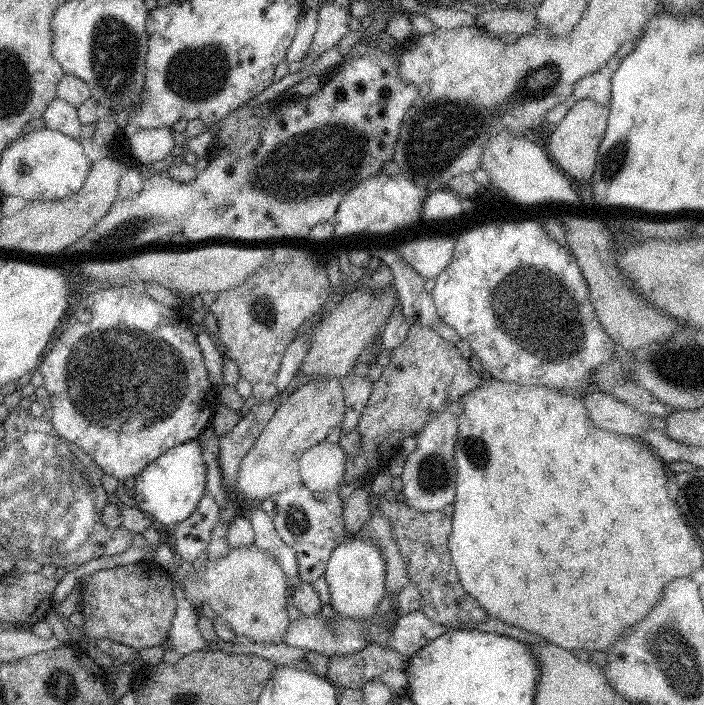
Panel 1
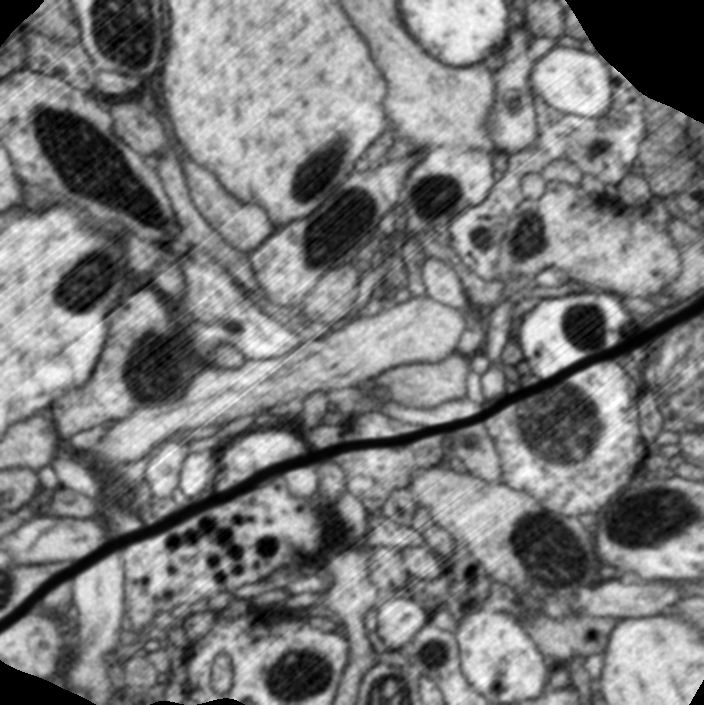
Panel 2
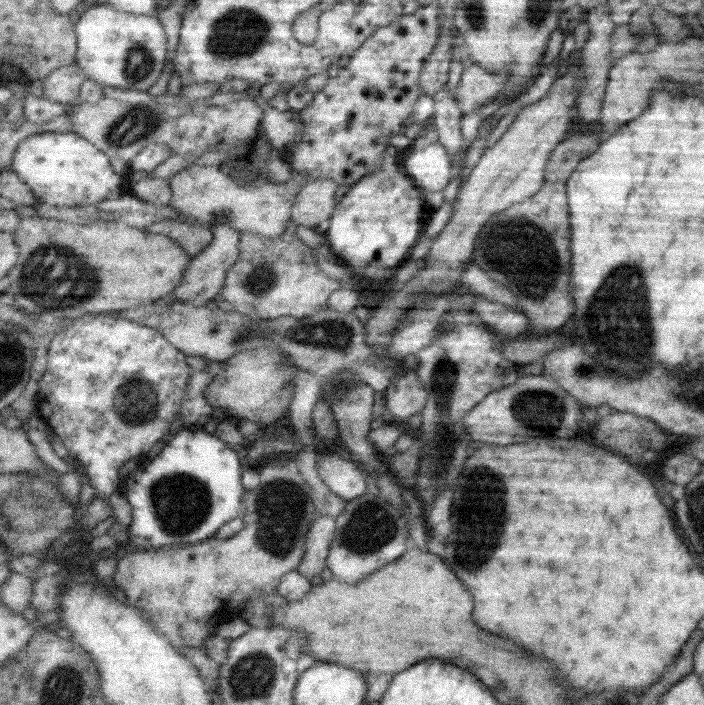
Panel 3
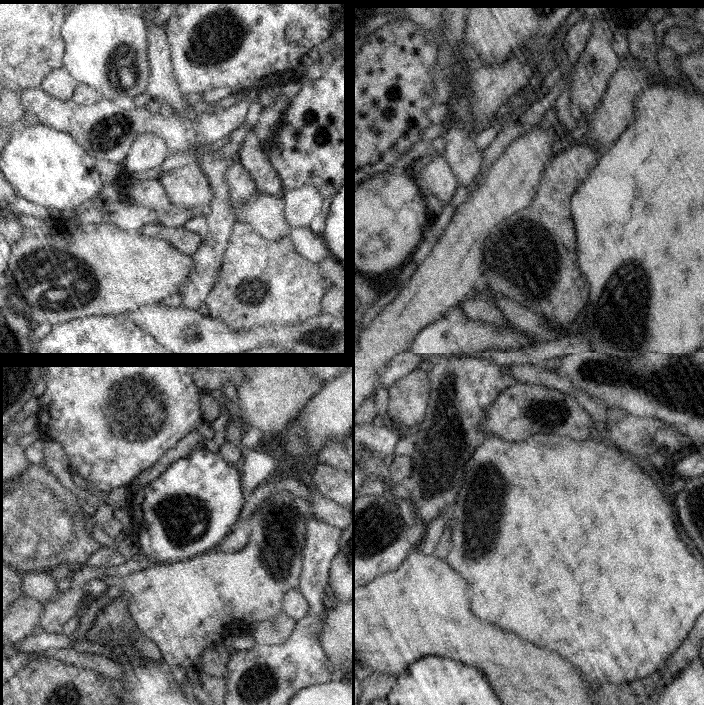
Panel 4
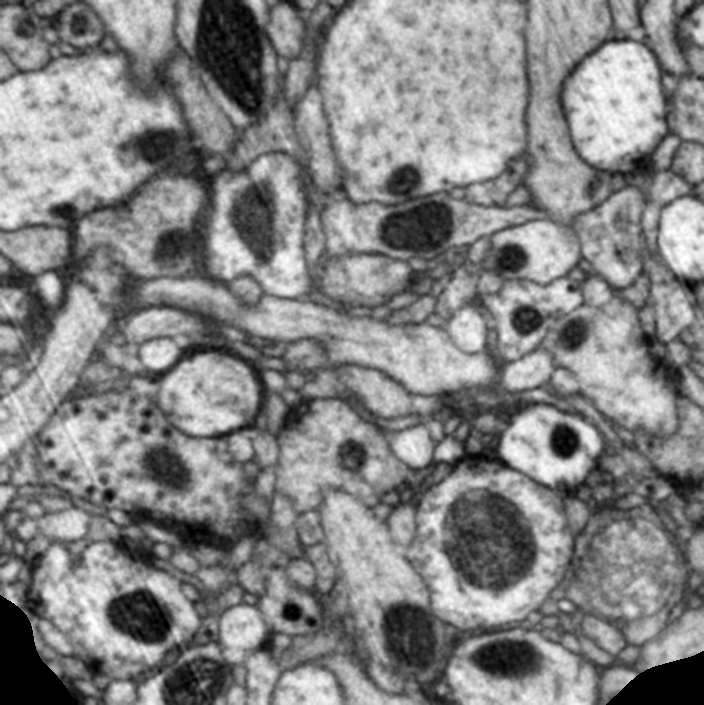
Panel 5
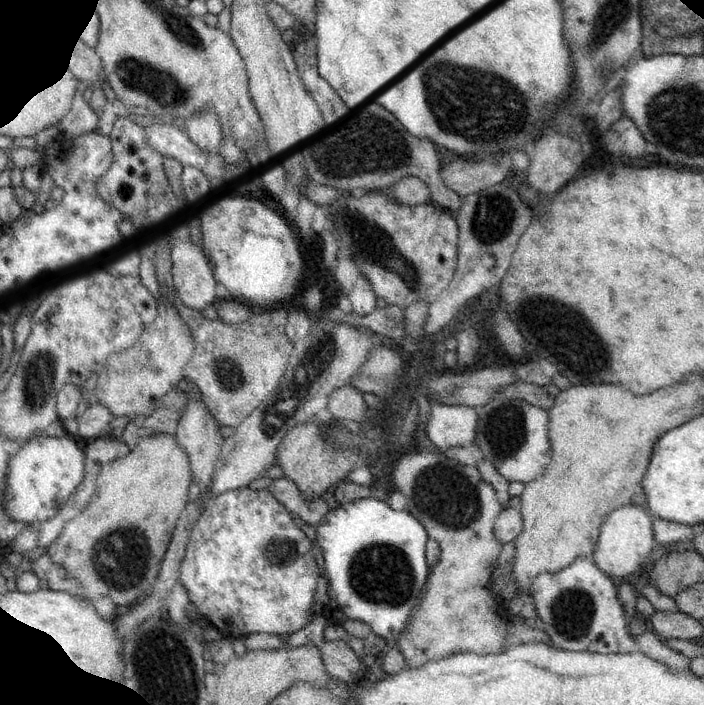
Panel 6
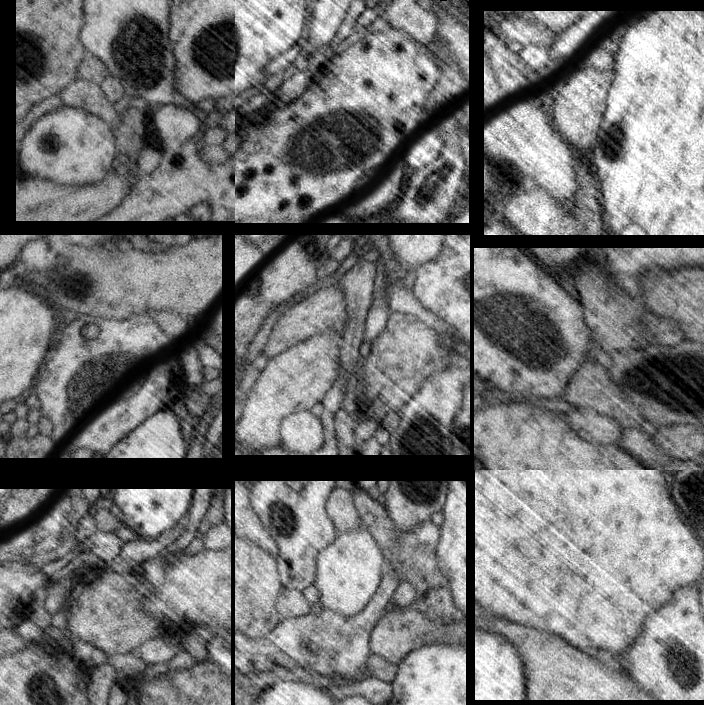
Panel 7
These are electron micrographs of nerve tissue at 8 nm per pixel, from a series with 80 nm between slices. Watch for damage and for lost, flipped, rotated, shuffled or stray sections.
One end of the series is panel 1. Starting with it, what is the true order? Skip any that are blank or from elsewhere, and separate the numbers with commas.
1, 7, 5, 2, 4, 3, 6

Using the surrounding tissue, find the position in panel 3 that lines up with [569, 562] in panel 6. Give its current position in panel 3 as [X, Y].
[292, 652]

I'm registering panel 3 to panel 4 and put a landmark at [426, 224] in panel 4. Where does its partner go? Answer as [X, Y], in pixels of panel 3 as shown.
[423, 216]

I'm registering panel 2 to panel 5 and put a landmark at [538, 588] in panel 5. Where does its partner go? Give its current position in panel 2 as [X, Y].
[630, 440]

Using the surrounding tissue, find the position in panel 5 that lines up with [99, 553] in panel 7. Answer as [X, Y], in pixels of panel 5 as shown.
[635, 476]

